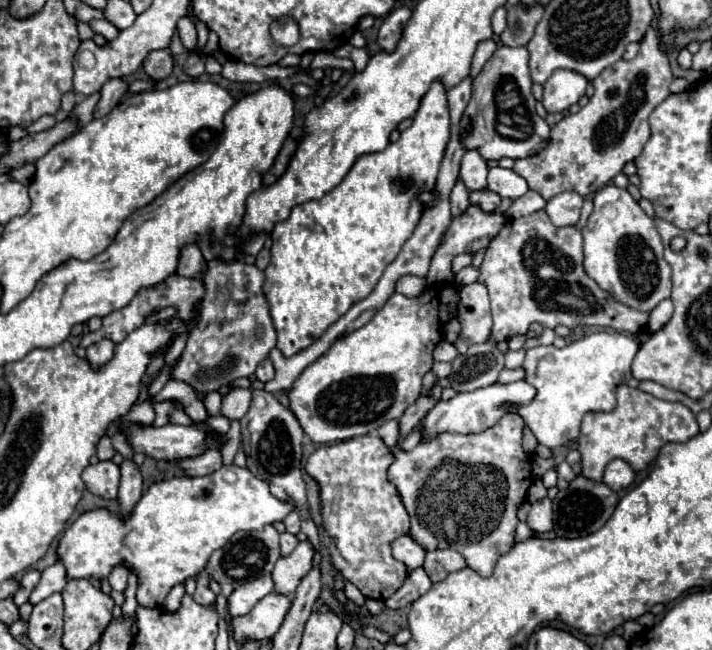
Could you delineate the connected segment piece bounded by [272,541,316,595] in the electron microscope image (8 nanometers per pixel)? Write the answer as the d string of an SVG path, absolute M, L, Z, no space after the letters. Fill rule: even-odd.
M310 541L298 543L298 547L288 557L280 557L280 561L274 565L272 577L278 593L294 595L298 583L308 575L308 571L314 567L314 555L316 549Z

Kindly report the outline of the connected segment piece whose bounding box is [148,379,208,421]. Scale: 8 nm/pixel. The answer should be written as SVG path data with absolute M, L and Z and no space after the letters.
M170 379L164 389L156 395L150 395L148 397L152 403L160 403L160 401L174 401L174 403L180 403L184 407L184 411L190 415L190 419L194 421L206 421L208 419L208 413L206 413L206 407L202 403L202 399L198 397L198 393L184 381L178 381L178 379Z

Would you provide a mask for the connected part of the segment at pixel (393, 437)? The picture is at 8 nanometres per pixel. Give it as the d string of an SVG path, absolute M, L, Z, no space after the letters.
M388 421L388 423L384 423L384 427L378 427L376 431L388 447L396 447L396 443L398 443L398 421Z

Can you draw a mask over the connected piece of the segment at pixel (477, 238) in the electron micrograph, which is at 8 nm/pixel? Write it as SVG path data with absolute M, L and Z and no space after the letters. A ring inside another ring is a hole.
M470 205L468 211L462 215L462 217L454 217L448 231L444 233L444 239L436 251L436 255L432 257L432 263L430 263L430 271L426 275L426 279L430 283L440 283L444 281L446 277L450 277L450 263L452 259L458 255L458 253L472 253L476 255L480 249L486 249L488 243L496 237L496 233L500 233L500 227L504 227L506 219L504 217L496 217L496 215L488 215L484 213L480 207L476 205Z

